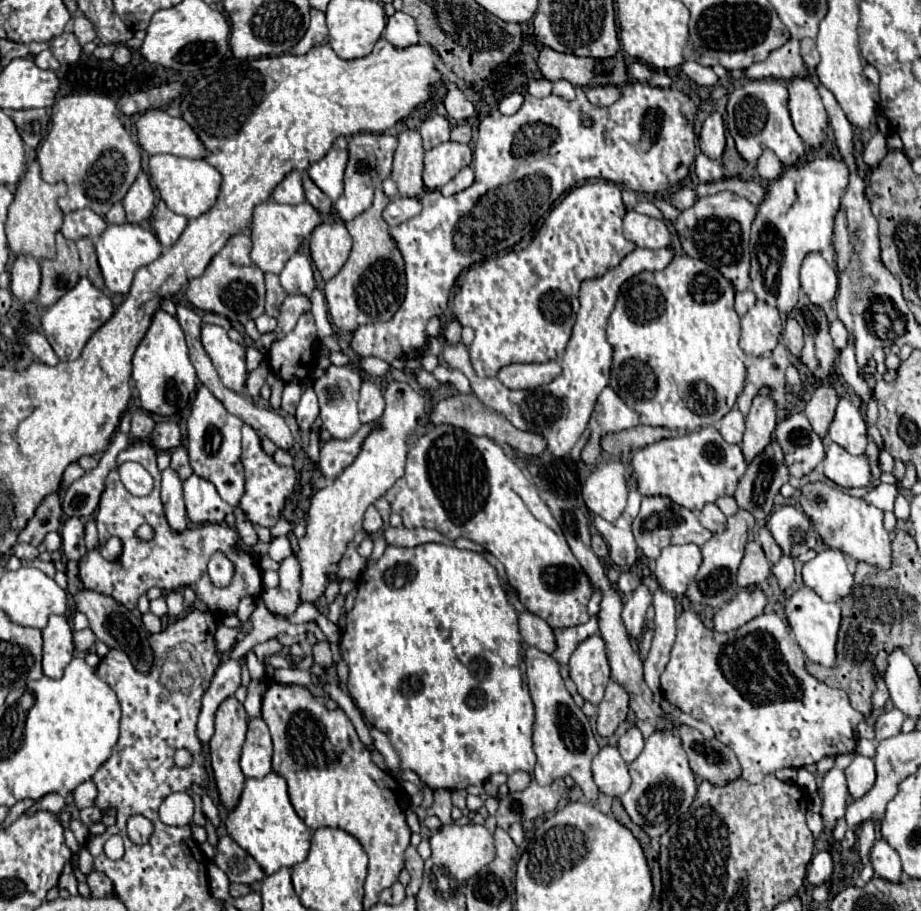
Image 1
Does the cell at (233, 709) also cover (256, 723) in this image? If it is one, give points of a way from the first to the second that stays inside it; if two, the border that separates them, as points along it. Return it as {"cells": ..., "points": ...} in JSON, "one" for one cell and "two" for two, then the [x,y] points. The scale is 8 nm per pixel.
{"cells":"two","points":[[246,779],[240,767],[240,757],[242,754],[243,744],[246,740],[249,718]]}

